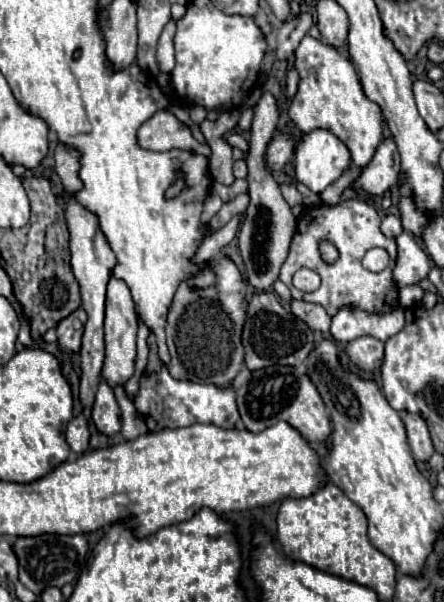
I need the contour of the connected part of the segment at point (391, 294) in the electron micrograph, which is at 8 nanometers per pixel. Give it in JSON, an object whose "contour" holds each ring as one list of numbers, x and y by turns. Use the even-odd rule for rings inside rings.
{"contour":[[349,198,345,202,339,202,337,206,329,206,329,204,305,206,301,216,297,218,297,232,291,242,289,258,285,260,281,268,281,280,289,286,293,298,321,304,329,316,335,316,339,308,363,308,365,312,371,312,371,314,385,314,385,312,399,308,399,290,391,274,395,266,395,258,397,258,397,244,393,238,383,236,383,232,379,230,379,222,381,218,375,206,359,198],[321,240,331,242,339,250,339,258,335,262,327,264,321,258,321,252,319,252],[373,246,385,248,391,256,389,266,379,274,369,272,361,264,365,252],[299,268,309,268,321,276,321,286,315,292,301,292,291,284,291,276]]}

